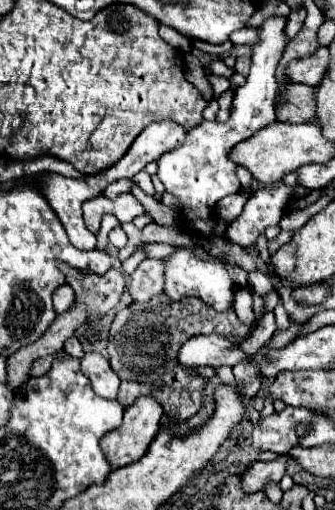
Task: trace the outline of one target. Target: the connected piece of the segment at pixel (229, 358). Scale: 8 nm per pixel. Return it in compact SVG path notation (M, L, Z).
M200 334L192 336L182 344L178 362L184 366L236 366L248 360L248 354L234 344L230 338L220 334Z

